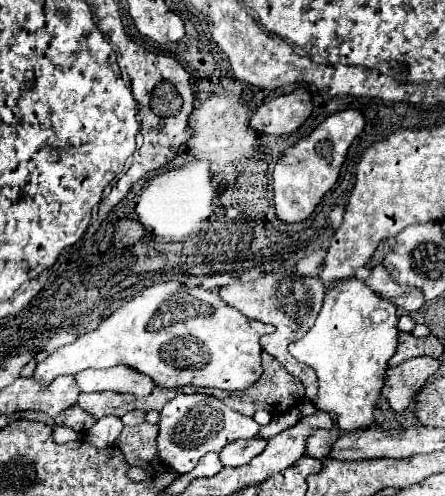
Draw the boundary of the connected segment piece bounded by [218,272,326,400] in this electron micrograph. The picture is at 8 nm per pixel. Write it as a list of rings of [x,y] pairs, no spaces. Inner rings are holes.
[[[280,272],[280,274],[266,274],[260,280],[234,282],[234,284],[222,286],[218,290],[218,294],[228,306],[234,306],[236,310],[246,314],[248,318],[274,324],[275,331],[270,336],[264,336],[260,340],[262,350],[272,354],[274,358],[278,358],[280,364],[304,384],[306,398],[312,400],[316,396],[316,390],[318,390],[316,372],[310,366],[296,362],[288,352],[288,344],[302,338],[306,334],[306,330],[310,330],[310,326],[314,324],[314,320],[318,316],[318,310],[322,308],[326,288],[316,278],[302,278],[302,276],[296,276],[296,274],[290,274],[290,272]],[[264,304],[266,304],[266,308],[260,308]]]

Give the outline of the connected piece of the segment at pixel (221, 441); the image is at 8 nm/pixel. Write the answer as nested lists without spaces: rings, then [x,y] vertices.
[[[178,394],[170,400],[158,422],[158,456],[178,474],[188,474],[206,452],[220,452],[226,444],[240,438],[256,438],[260,426],[244,414],[230,410],[222,400],[208,394]]]

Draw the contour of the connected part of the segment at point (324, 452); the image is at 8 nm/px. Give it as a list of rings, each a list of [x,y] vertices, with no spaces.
[[[316,430],[308,440],[306,440],[306,454],[318,460],[328,460],[330,458],[330,446],[338,440],[338,430]]]

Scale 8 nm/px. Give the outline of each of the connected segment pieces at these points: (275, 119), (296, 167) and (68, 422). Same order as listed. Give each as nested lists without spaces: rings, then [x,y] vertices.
[[[298,88],[290,94],[272,98],[264,102],[252,116],[250,128],[264,134],[292,134],[300,128],[312,112],[310,94],[304,88]]]
[[[344,110],[326,118],[310,136],[290,146],[274,166],[274,206],[284,222],[302,222],[318,206],[320,198],[336,184],[350,144],[364,130],[364,116],[358,110]]]
[[[74,406],[74,408],[70,408],[70,410],[62,412],[62,414],[58,414],[58,416],[54,418],[54,422],[60,424],[60,426],[68,426],[68,428],[72,428],[72,430],[76,430],[76,432],[84,432],[84,430],[90,430],[90,428],[96,424],[96,418],[92,418],[92,416],[90,416],[88,412],[84,412],[82,408]]]

